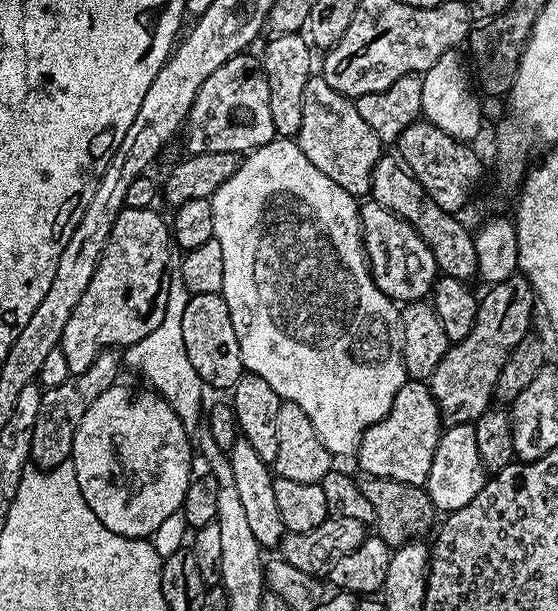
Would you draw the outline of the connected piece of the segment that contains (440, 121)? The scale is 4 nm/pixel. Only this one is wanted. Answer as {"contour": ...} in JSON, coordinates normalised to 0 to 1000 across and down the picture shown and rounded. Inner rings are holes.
{"contour":[[[823,82],[790,88],[790,95],[776,101],[772,113],[756,119],[754,173],[763,201],[797,213],[797,219],[815,229],[844,232],[866,209],[866,177],[858,172],[860,152],[848,142],[848,124],[841,116],[839,100],[833,92],[830,100],[828,90],[832,92],[832,87]]]}

